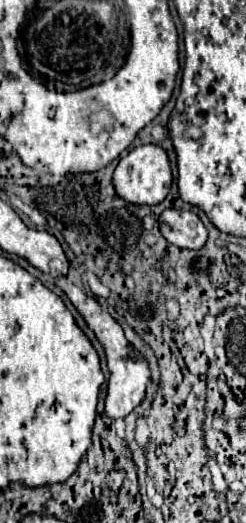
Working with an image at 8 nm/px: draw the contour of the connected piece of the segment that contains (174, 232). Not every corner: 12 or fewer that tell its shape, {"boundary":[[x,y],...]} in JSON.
{"boundary":[[166,209],[160,233],[182,249],[202,249],[208,237],[192,211]]}

